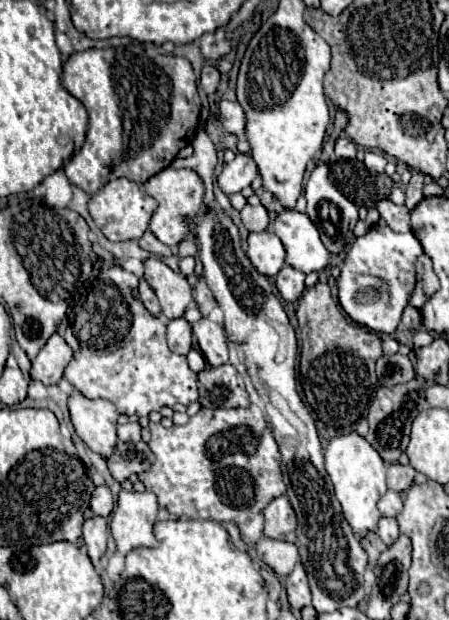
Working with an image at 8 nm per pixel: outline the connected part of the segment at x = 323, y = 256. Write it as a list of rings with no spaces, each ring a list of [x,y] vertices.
[[[285,209],[275,219],[275,235],[285,247],[285,261],[303,273],[323,271],[329,265],[329,251],[319,239],[317,227],[305,213]]]

